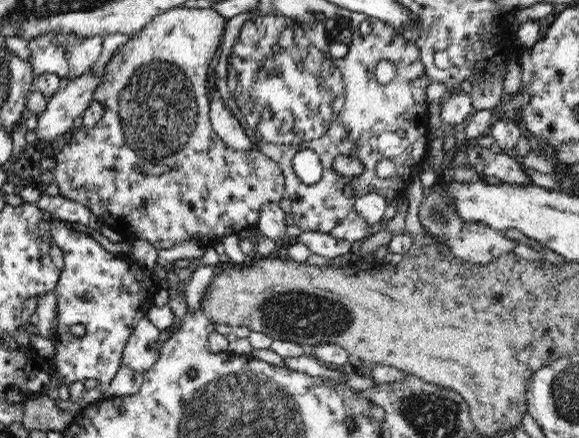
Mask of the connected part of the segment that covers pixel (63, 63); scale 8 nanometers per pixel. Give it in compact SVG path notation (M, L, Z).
M43 33L37 35L35 39L29 39L29 62L33 68L33 84L37 81L40 75L45 73L53 73L61 77L64 81L75 79L79 75L83 75L85 71L89 71L91 66L99 55L103 53L101 50L103 37L95 35L95 37L77 37L72 33Z

